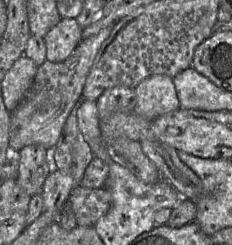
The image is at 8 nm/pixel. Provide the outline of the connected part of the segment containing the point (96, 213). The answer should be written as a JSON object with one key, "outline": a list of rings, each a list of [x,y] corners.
{"outline":[[[76,184],[67,200],[78,226],[94,226],[111,207],[112,197],[106,187],[88,188]]]}

